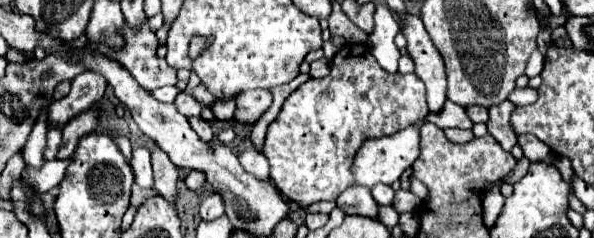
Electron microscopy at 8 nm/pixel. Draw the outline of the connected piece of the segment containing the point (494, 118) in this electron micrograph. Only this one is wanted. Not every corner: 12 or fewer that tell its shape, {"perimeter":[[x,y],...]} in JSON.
{"perimeter":[[515,104],[489,108],[489,134],[511,150],[517,134],[509,124]]}

